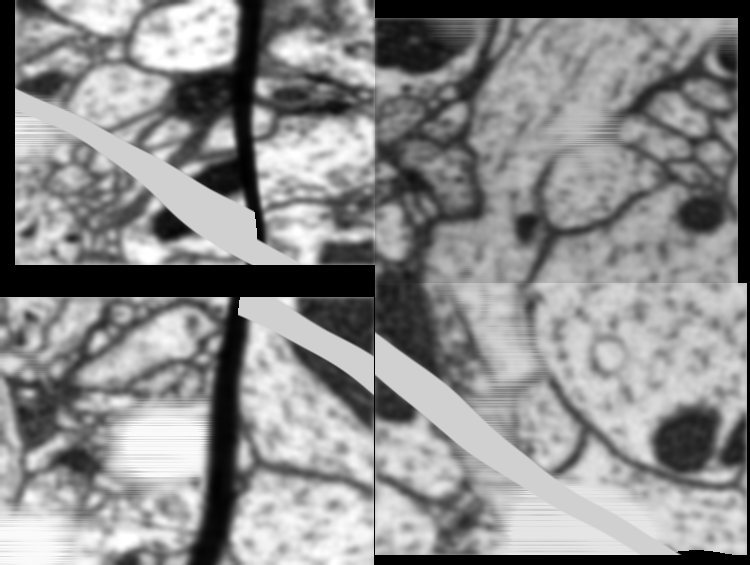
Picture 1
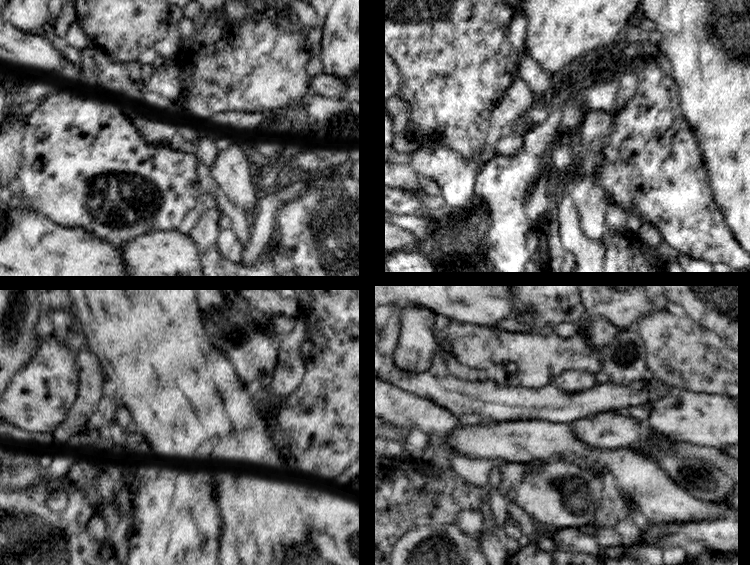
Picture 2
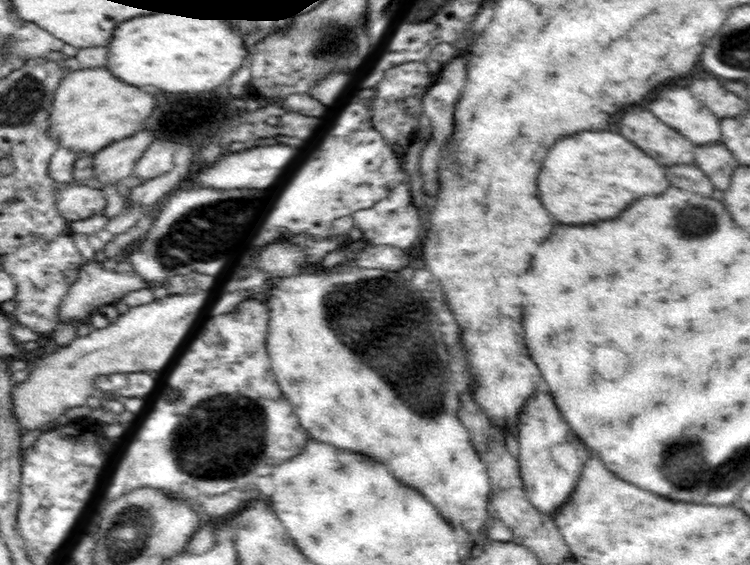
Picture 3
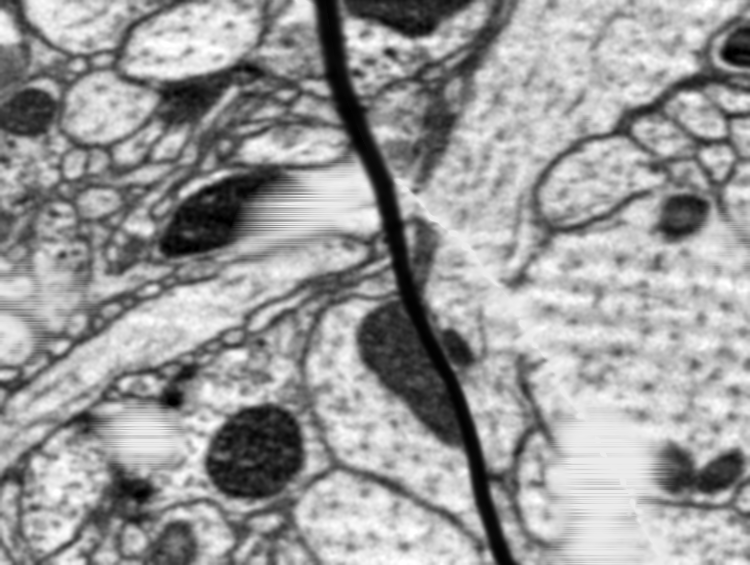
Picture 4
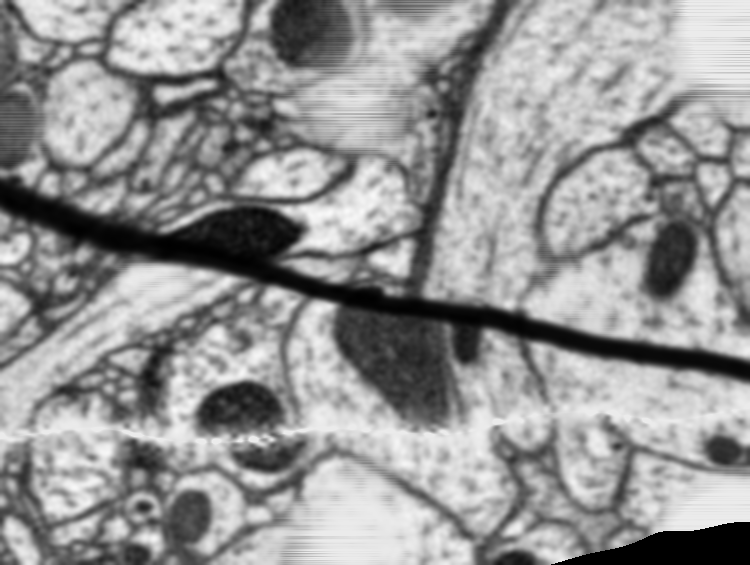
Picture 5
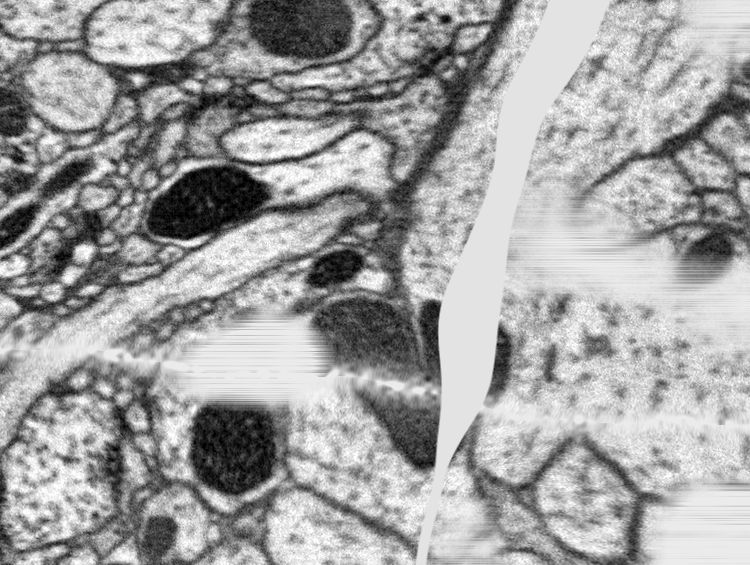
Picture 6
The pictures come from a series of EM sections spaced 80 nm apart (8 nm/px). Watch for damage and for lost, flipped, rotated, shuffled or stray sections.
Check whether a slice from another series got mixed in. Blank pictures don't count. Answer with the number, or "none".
2

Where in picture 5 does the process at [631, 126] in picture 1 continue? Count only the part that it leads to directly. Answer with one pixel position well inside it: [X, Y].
[670, 157]

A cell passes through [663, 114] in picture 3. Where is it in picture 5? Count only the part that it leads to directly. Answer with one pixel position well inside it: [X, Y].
[695, 120]

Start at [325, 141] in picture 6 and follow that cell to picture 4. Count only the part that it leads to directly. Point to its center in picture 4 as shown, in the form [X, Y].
[295, 145]

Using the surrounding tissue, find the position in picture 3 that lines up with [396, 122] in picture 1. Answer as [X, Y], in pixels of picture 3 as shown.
[394, 92]

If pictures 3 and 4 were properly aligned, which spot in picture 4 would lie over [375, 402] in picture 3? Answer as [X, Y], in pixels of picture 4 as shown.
[400, 416]

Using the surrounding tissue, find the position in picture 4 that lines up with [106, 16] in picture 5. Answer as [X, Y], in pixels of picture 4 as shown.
[133, 23]

